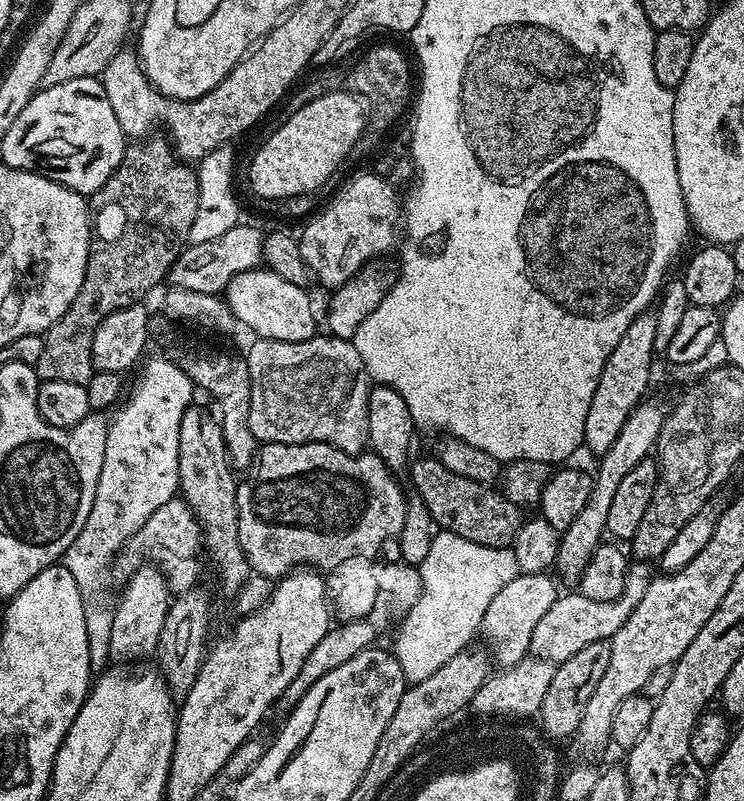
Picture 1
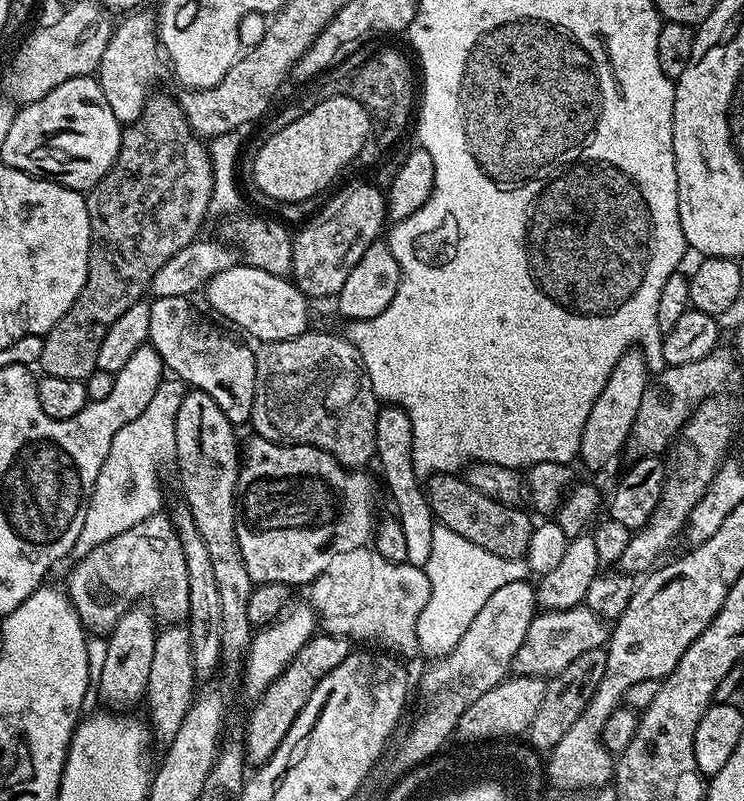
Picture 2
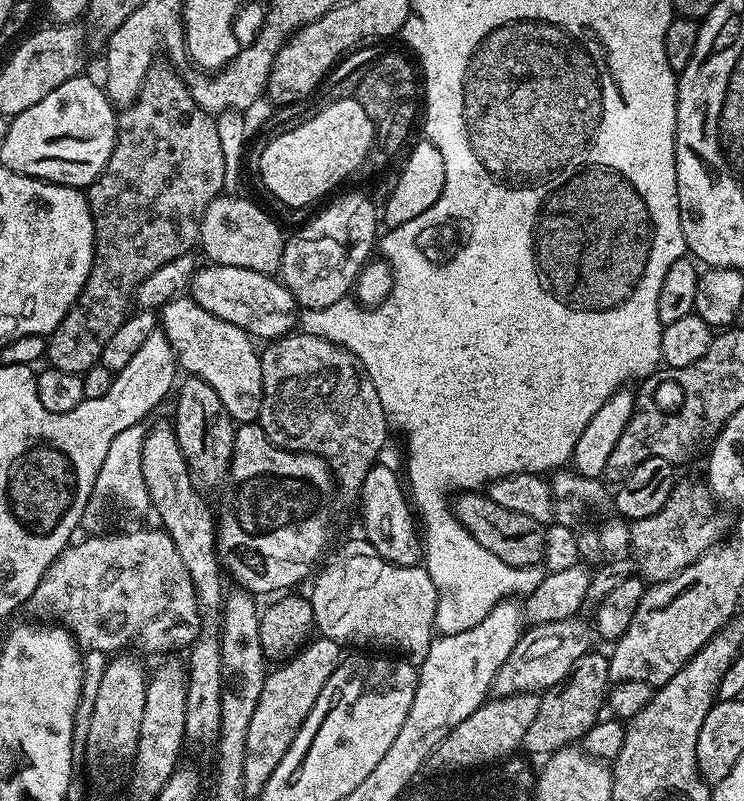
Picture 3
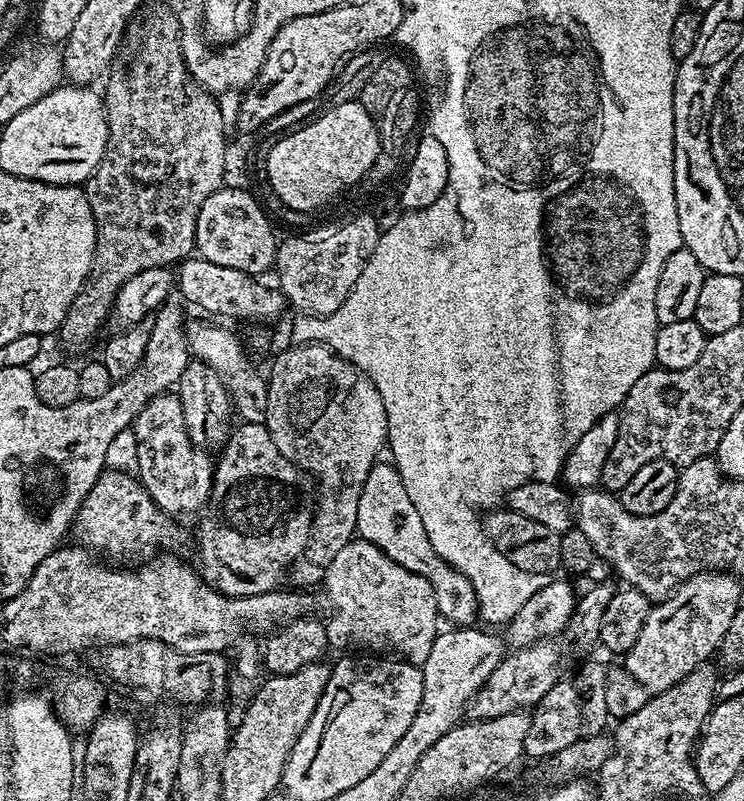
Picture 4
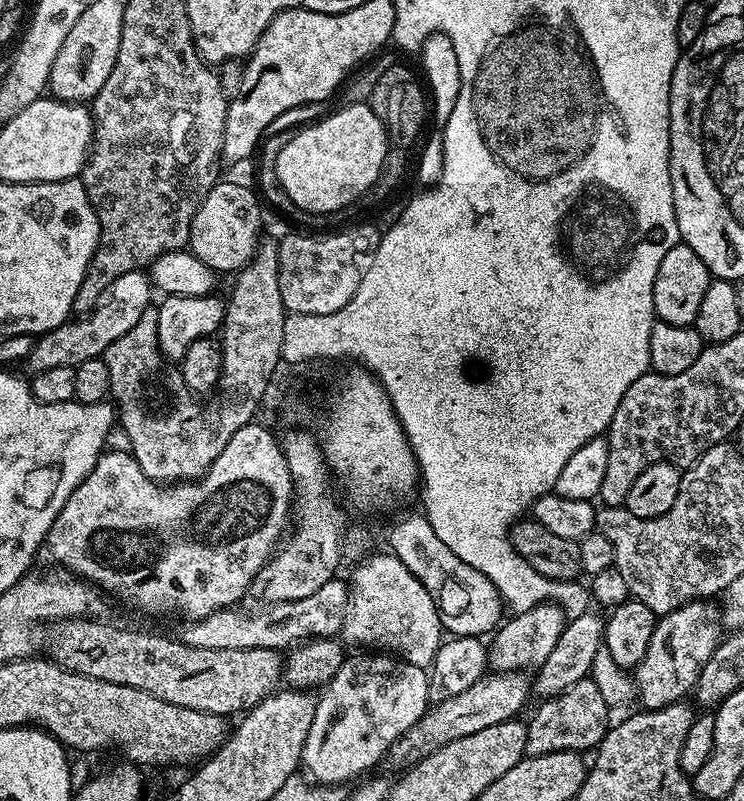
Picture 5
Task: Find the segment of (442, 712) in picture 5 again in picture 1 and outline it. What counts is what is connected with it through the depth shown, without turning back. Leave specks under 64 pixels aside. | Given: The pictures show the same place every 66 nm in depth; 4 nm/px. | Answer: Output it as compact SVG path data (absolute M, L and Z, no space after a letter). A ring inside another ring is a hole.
M636 562L628 569L626 586L617 600L595 600L581 596L579 591L572 590L569 596L557 595L554 606L546 610L546 615L534 626L534 638L532 639L531 655L538 660L551 660L558 665L566 662L566 658L578 654L585 646L590 646L590 642L611 641L618 630L622 630L622 622L630 618L634 606L642 602L642 594L646 594L648 581L652 579L654 572L649 565L644 562Z

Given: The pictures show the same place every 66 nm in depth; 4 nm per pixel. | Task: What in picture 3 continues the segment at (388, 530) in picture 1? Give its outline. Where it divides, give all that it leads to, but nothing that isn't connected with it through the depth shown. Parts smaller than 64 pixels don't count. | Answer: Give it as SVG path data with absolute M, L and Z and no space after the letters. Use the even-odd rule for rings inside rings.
M241 423L236 430L232 461L228 467L228 478L222 485L223 492L224 501L220 504L220 512L218 508L216 551L223 571L230 580L232 575L233 585L253 594L272 591L280 594L295 589L295 584L313 575L312 567L317 563L316 568L329 551L328 543L332 540L332 503L338 497L332 471L322 457L280 448L270 442L259 423Z

